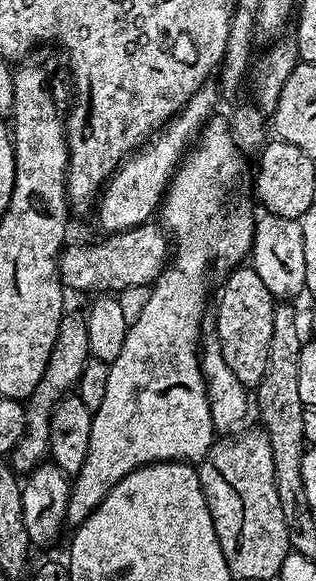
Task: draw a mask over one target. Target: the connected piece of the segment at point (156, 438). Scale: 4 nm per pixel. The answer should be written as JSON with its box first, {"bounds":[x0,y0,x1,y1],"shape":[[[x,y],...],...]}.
{"bounds":[67,114,256,526],"shape":[[[219,114],[212,115],[202,125],[198,138],[199,145],[195,149],[192,147],[176,167],[161,204],[161,224],[169,233],[170,243],[174,245],[173,259],[159,273],[159,279],[150,285],[149,302],[145,302],[141,318],[129,325],[121,354],[110,364],[105,398],[101,406],[97,406],[97,410],[91,414],[93,430],[89,430],[89,454],[85,454],[85,463],[73,477],[71,501],[67,503],[68,521],[75,526],[82,524],[107,491],[132,469],[154,462],[202,461],[217,432],[211,421],[207,381],[203,379],[199,327],[207,312],[207,287],[211,284],[211,271],[215,264],[222,270],[234,269],[242,261],[239,259],[242,256],[244,259],[250,253],[256,213],[251,212],[253,188],[249,183],[247,160],[243,157],[244,149],[236,139],[230,123],[226,119],[222,120]]]}

